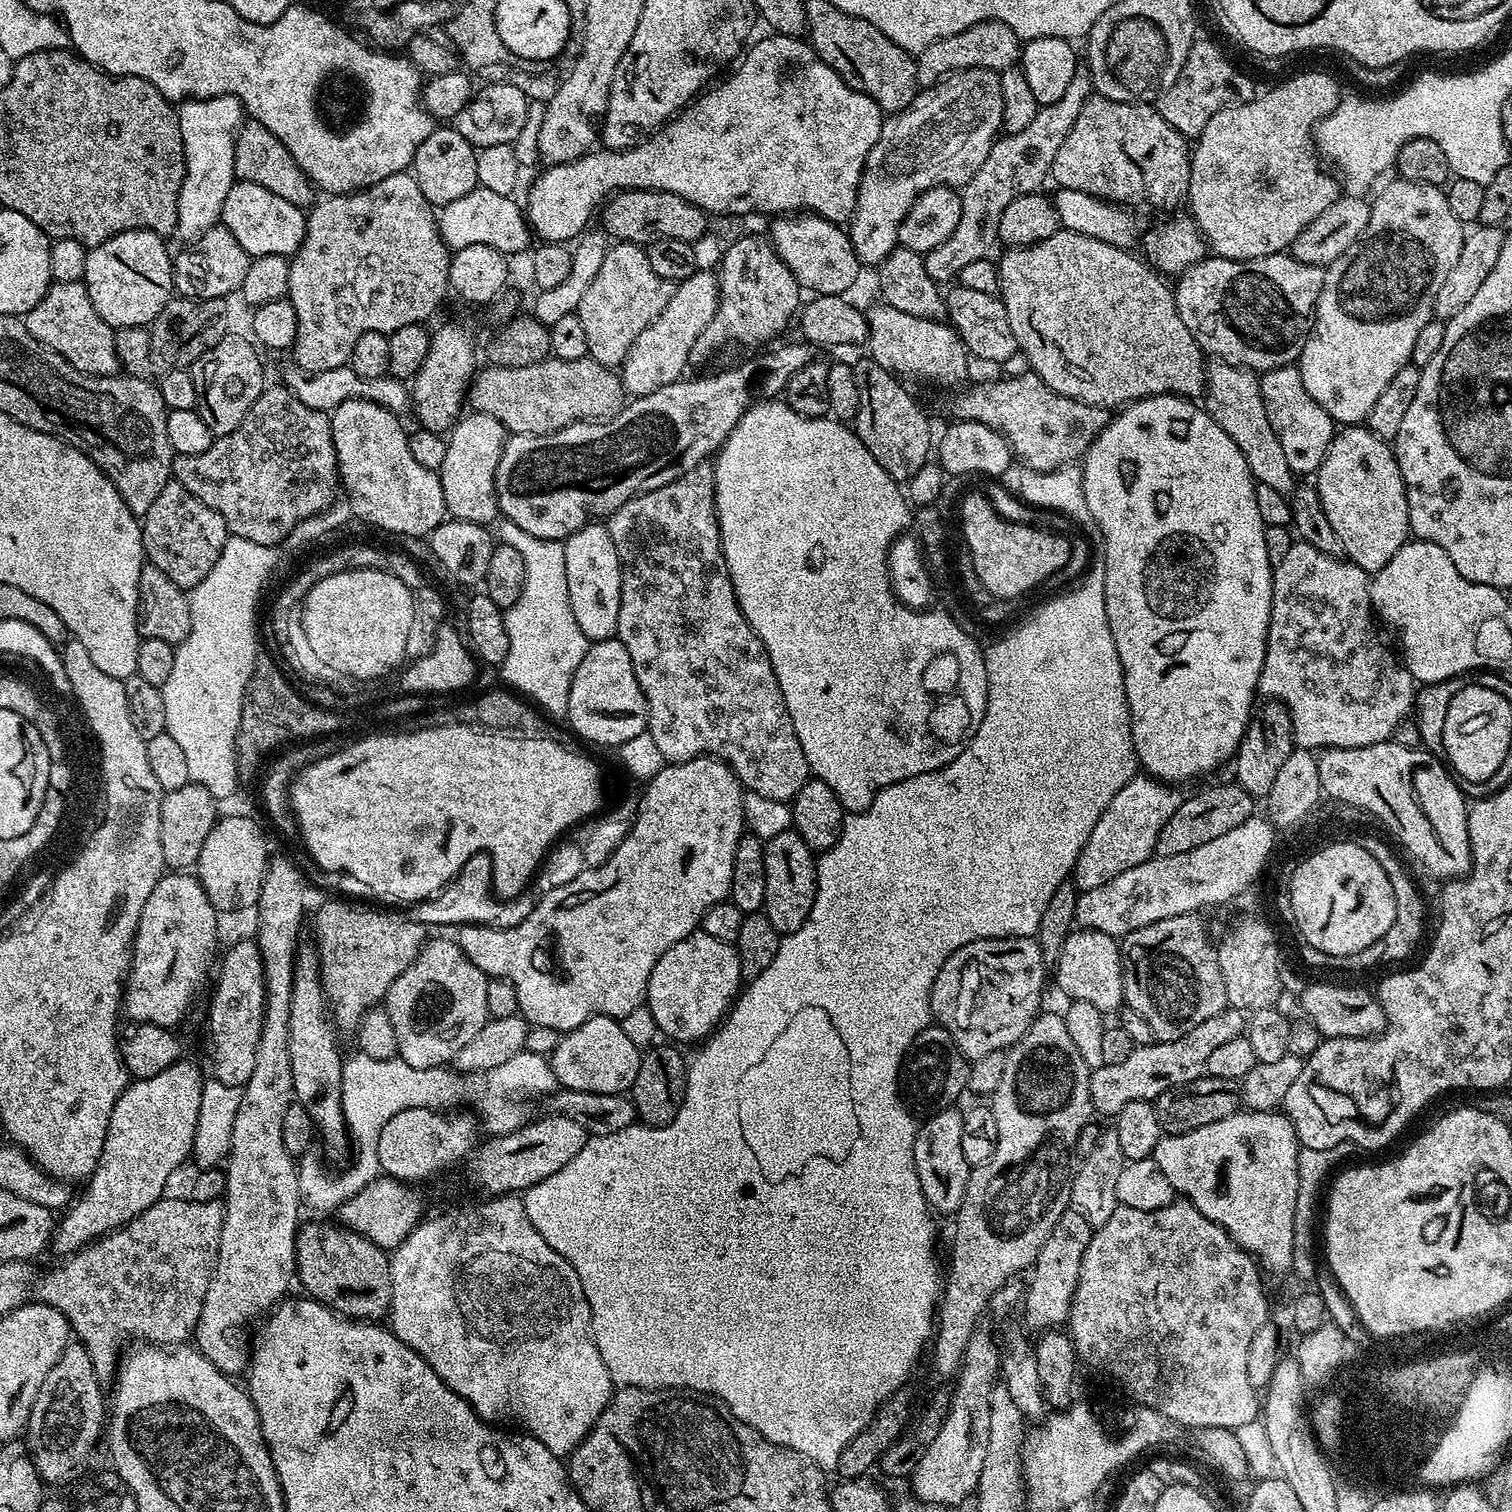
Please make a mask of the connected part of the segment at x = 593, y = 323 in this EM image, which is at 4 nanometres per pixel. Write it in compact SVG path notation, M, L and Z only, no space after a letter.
M613 243L605 251L598 275L590 282L580 303L578 314L586 333L588 355L610 369L623 365L638 334L666 310L666 302L670 302L673 291L673 281L654 274L647 251L641 245Z

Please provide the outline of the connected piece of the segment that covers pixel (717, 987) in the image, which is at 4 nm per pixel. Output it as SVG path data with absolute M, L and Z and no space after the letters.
M697 930L682 938L682 942L674 942L674 946L658 958L650 974L646 1007L659 1031L664 1036L668 1035L665 1037L669 1041L684 1045L691 1040L703 1041L711 1037L725 1019L741 988L739 954L735 947Z

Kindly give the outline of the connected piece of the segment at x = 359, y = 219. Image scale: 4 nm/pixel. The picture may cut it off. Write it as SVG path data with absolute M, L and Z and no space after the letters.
M405 170L398 174L390 174L390 178L382 178L382 182L372 184L368 188L362 188L347 194L328 194L317 199L312 207L307 209L304 221L304 243L300 245L296 255L291 257L288 269L290 270L290 282L288 283L288 294L286 299L292 303L298 318L298 330L296 341L292 343L290 355L293 356L295 367L301 372L321 372L322 370L334 370L343 368L348 364L350 354L354 350L354 342L362 338L362 334L371 332L382 332L390 334L407 324L424 324L440 308L444 295L449 295L450 285L448 275L450 274L450 262L452 257L450 249L444 244L440 236L440 225L434 206L418 190L418 182L411 171Z

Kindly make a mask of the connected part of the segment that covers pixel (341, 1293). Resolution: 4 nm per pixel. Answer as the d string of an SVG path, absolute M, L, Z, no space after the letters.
M339 1222L333 1224L299 1225L296 1233L296 1276L298 1284L305 1288L311 1299L333 1308L341 1316L349 1320L367 1320L380 1322L389 1315L392 1306L392 1283L390 1282L390 1256L383 1248L379 1248L370 1238L345 1228Z

